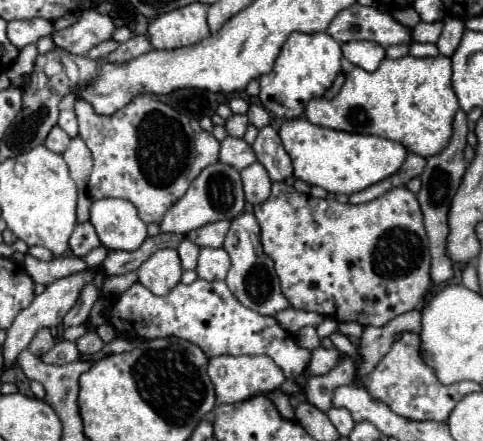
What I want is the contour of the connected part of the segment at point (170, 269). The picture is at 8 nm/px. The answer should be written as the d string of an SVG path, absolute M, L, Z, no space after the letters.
M172 248L158 250L138 268L138 280L156 296L168 294L180 282L180 276L180 258Z

